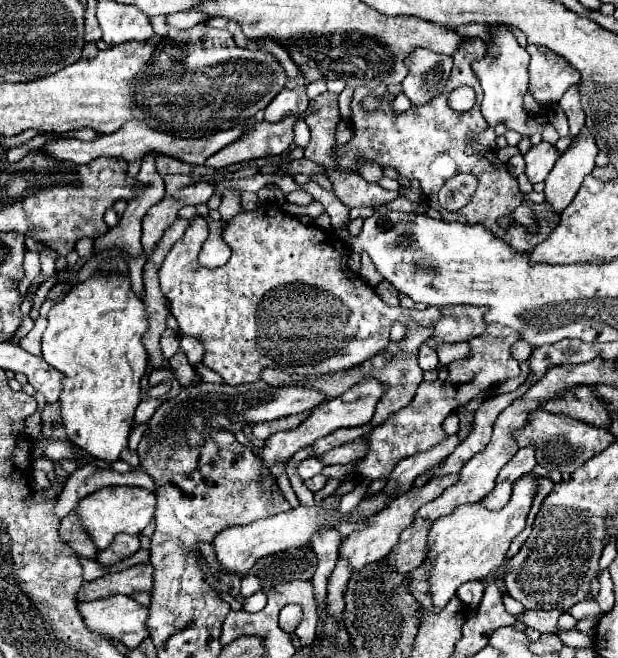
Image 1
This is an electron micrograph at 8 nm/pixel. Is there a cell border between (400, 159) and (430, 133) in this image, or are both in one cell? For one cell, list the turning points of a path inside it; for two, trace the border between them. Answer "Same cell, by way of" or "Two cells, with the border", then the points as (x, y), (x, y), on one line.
Same cell, by way of (398, 152)

